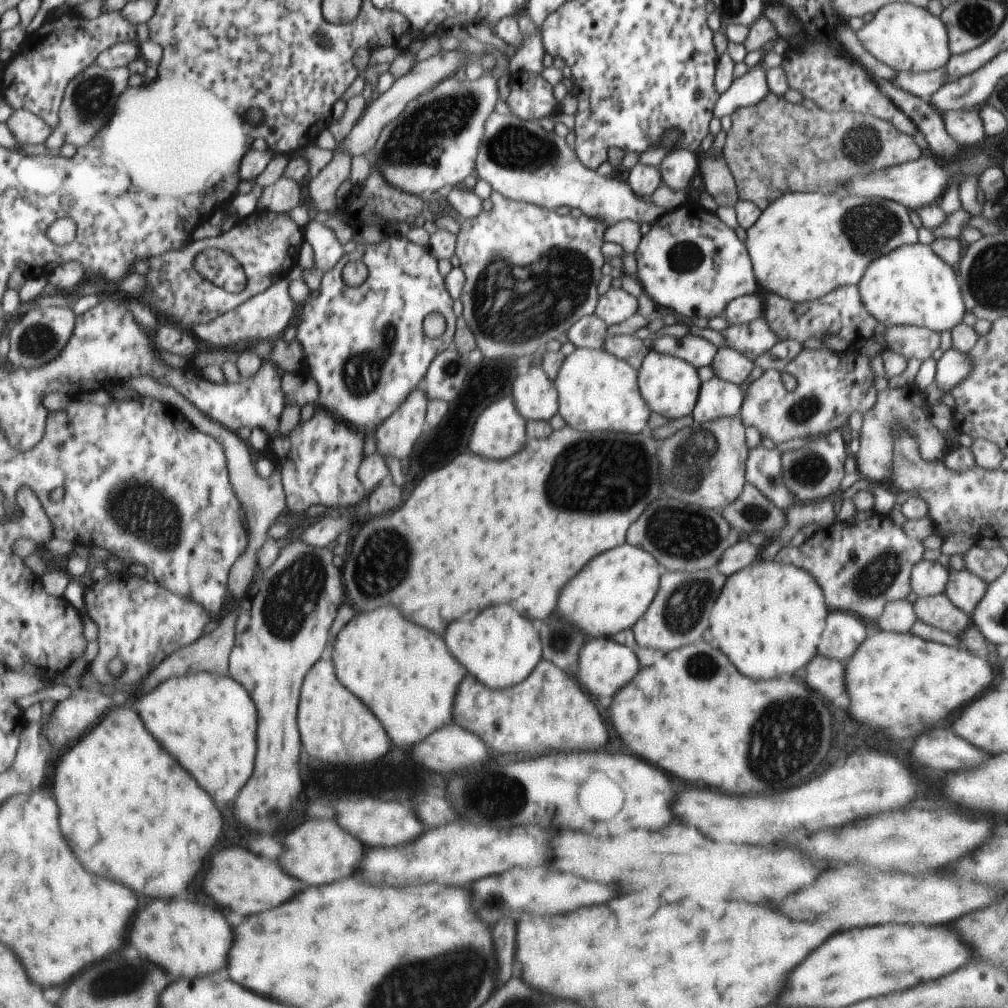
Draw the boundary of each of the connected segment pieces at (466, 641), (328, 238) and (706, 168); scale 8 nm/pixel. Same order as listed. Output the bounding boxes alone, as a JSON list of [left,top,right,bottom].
[[443,604,541,689],[303,219,345,273],[699,154,740,206]]

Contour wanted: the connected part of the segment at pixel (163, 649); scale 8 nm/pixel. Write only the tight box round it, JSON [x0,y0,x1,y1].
[86,573,211,689]

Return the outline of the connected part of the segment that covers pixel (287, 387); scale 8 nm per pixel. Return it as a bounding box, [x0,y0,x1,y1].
[283,369,321,408]

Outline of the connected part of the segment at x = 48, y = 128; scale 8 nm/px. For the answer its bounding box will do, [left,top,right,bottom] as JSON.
[7,109,54,144]

